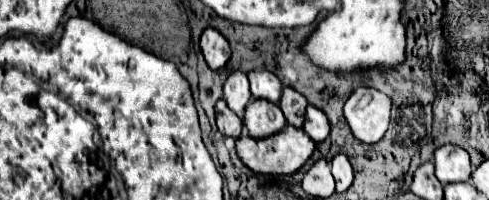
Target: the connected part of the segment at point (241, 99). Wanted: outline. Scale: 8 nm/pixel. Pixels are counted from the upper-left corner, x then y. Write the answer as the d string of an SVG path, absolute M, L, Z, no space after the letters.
M234 69L226 83L224 83L224 99L228 103L228 107L236 113L236 115L242 115L244 113L244 107L248 105L248 101L252 99L250 95L250 89L248 89L248 77L246 73Z

